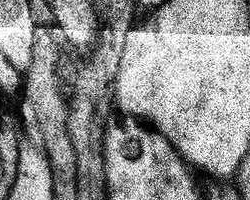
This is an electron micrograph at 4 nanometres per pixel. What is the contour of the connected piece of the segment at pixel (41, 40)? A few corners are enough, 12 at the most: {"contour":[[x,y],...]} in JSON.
{"contour":[[36,28],[21,101],[52,178],[75,172],[60,42]]}

